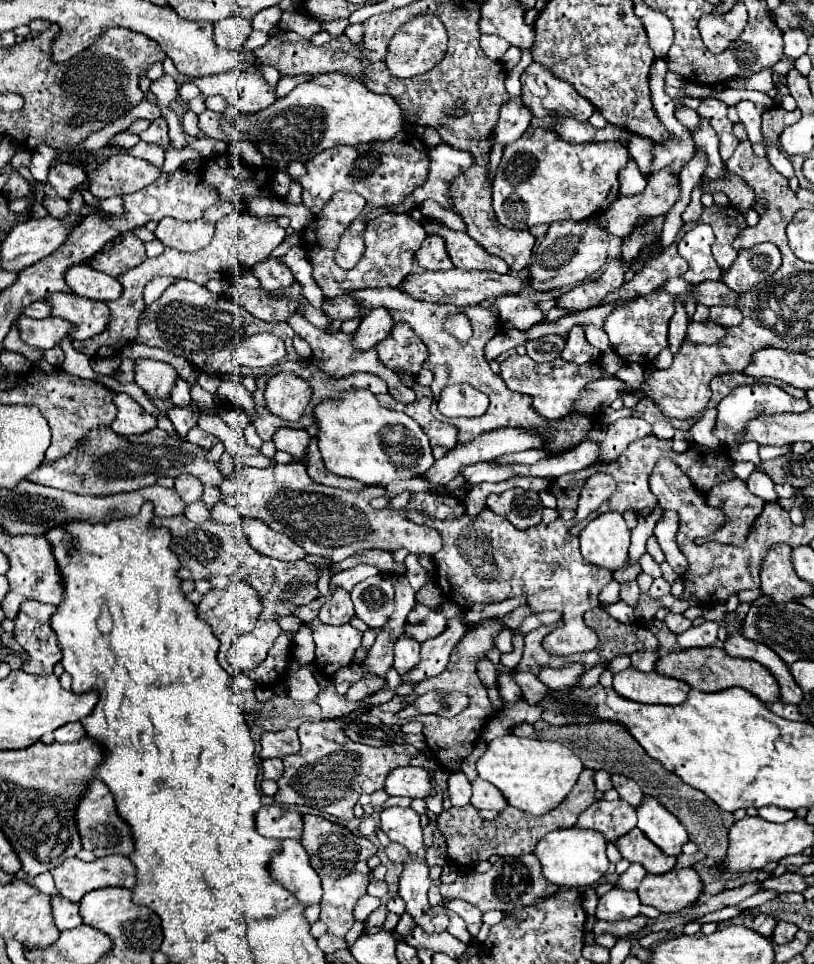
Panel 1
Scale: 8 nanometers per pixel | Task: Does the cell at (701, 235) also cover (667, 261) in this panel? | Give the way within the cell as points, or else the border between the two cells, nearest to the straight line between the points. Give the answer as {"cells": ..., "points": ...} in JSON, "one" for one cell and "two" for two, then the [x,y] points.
{"cells":"two","points":[[683,276],[689,270],[689,264],[684,257],[679,255],[677,243],[681,241],[687,231],[690,231],[691,225]]}

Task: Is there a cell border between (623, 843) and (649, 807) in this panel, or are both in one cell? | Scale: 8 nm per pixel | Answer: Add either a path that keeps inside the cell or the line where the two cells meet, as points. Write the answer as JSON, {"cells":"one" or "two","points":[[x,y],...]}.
{"cells":"two","points":[[636,828],[643,831],[665,855],[676,858]]}

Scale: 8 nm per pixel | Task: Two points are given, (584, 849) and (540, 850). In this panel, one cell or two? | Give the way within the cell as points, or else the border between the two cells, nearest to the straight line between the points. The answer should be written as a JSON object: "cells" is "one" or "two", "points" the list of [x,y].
{"cells":"one","points":[[562,853]]}

